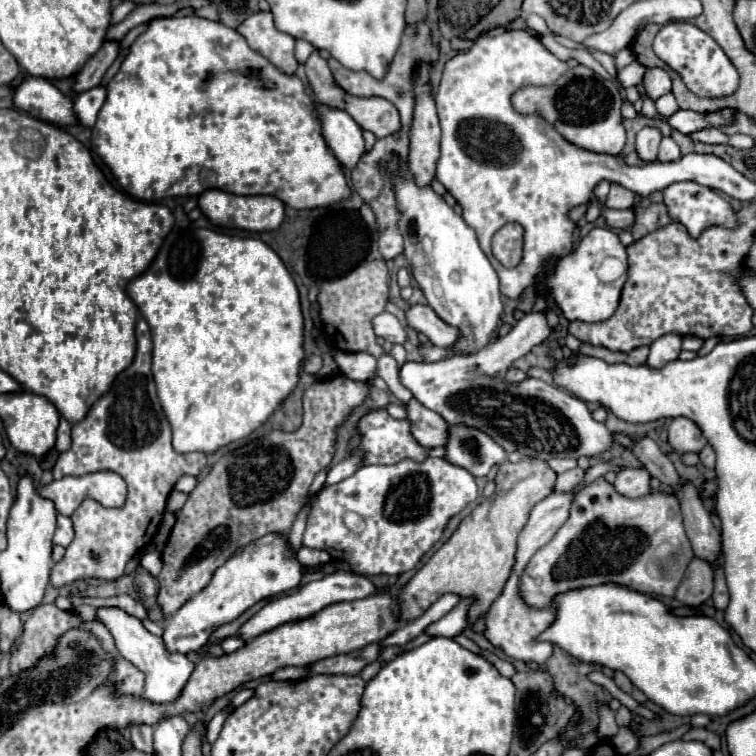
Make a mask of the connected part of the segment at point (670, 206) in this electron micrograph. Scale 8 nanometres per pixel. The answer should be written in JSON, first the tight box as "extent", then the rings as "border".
{"extent":[664,181,738,237],"border":[[[684,181],[684,183],[676,183],[676,185],[670,185],[666,187],[664,191],[664,205],[668,209],[668,215],[682,223],[690,237],[700,237],[700,233],[712,225],[718,225],[718,227],[726,227],[726,229],[736,229],[738,227],[738,219],[736,219],[736,211],[732,209],[732,205],[720,197],[714,189],[710,187],[704,187],[704,185],[698,185],[698,183],[692,183],[692,181]]]}

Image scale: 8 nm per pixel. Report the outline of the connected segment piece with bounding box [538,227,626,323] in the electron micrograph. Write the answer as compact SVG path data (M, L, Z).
M594 227L586 237L582 237L580 245L572 253L560 259L560 265L556 265L556 273L548 277L548 281L538 283L538 287L546 289L554 297L556 305L562 309L568 321L578 319L586 323L598 323L598 321L606 321L616 311L616 305L620 301L620 291L626 281L626 273L622 273L614 281L600 279L598 271L606 257L620 259L626 271L626 247L620 243L618 235L608 227Z

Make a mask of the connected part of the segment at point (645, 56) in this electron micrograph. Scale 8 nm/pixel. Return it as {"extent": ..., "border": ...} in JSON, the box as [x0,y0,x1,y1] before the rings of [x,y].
{"extent":[632,25,662,67],"border":[[[646,25],[636,37],[634,37],[634,43],[632,43],[632,53],[636,57],[638,63],[642,63],[644,67],[662,67],[660,59],[656,55],[652,55],[652,37],[660,31],[660,25]]]}

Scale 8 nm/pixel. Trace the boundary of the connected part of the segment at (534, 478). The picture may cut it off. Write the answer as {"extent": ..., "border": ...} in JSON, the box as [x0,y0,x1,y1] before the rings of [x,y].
{"extent":[398,457,556,619],"border":[[[524,457],[518,463],[504,461],[498,467],[494,483],[496,493],[480,503],[470,513],[470,517],[464,517],[452,537],[430,557],[430,561],[416,573],[416,577],[404,585],[398,597],[398,613],[402,619],[420,617],[428,605],[432,605],[444,593],[480,597],[480,609],[484,611],[488,611],[492,601],[502,593],[502,587],[508,581],[516,561],[514,555],[518,535],[524,529],[532,507],[554,491],[556,473],[548,463]]]}

